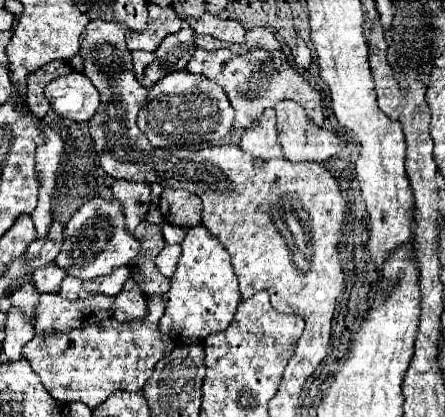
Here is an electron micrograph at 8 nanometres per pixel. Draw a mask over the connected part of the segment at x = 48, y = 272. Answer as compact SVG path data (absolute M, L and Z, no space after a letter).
M50 263L48 267L42 267L32 275L32 285L36 287L38 293L58 293L64 277L66 277L64 271L60 271L54 263Z

